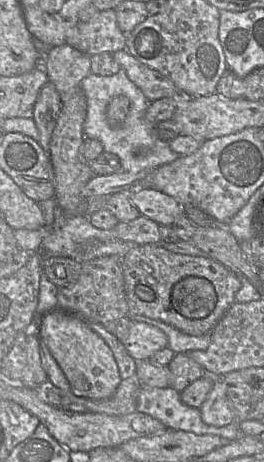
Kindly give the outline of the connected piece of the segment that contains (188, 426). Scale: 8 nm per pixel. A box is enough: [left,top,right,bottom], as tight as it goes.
[137,385,243,439]

